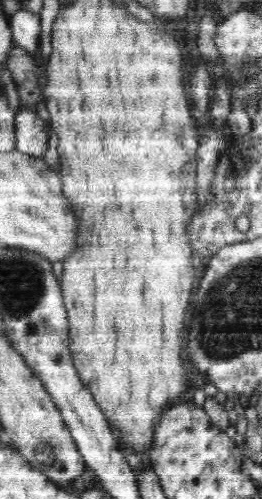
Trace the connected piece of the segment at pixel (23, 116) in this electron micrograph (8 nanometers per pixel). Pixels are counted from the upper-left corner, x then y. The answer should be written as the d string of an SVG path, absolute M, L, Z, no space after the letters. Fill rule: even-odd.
M20 107L16 119L16 143L21 154L43 158L48 151L49 130L47 123L38 116L37 112Z

